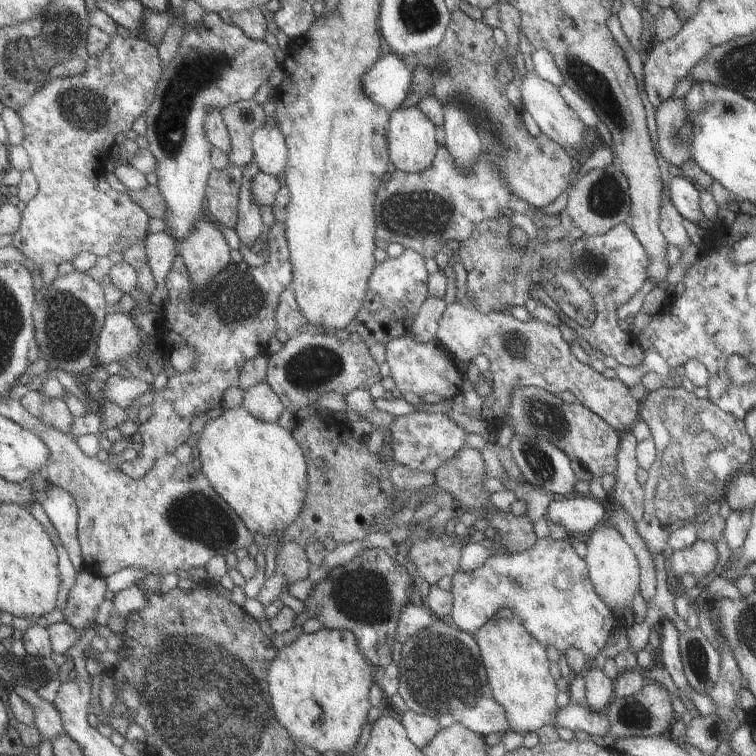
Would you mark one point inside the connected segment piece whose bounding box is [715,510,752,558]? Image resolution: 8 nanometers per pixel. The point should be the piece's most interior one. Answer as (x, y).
(737, 524)

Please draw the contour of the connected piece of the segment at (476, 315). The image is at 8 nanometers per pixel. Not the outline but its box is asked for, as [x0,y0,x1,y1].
[435,302,639,431]

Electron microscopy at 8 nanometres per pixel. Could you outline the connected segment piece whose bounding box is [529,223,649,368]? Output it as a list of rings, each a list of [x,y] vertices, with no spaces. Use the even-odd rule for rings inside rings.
[[[620,223],[604,234],[583,235],[572,241],[573,273],[579,283],[589,292],[595,304],[596,316],[593,323],[586,328],[567,317],[559,304],[546,296],[546,291],[540,284],[533,282],[530,296],[536,298],[558,314],[560,320],[574,328],[578,335],[599,353],[615,358],[620,365],[636,368],[644,358],[644,350],[639,338],[630,331],[624,331],[618,324],[616,310],[628,302],[649,278],[649,256],[632,232],[627,223]]]

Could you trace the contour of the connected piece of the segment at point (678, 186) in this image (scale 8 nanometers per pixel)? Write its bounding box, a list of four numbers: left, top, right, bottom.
[669,176,704,226]

